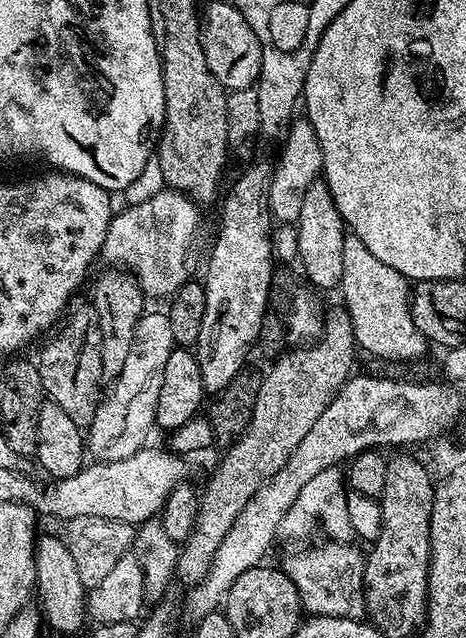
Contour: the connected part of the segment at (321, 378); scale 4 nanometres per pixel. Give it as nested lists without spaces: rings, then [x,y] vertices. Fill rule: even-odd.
[[[337,307],[325,313],[322,335],[317,340],[283,352],[271,363],[274,365],[270,369],[265,369],[246,433],[223,451],[226,453],[218,469],[211,476],[206,489],[201,489],[196,526],[178,554],[176,576],[179,581],[183,580],[184,585],[195,585],[202,579],[241,510],[264,487],[266,481],[272,479],[288,462],[296,446],[307,437],[308,430],[328,409],[355,371],[354,326],[345,307]]]

